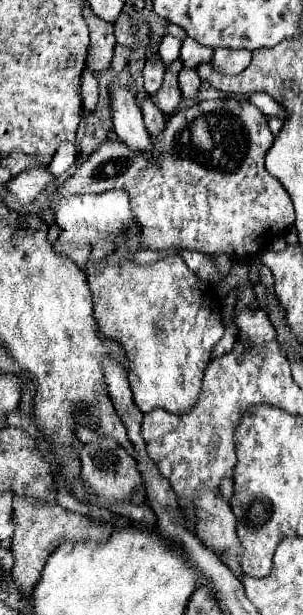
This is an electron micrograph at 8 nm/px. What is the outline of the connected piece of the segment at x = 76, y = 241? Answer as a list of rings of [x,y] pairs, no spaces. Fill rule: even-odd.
[[[111,190],[103,194],[75,194],[69,198],[61,198],[59,204],[55,206],[55,222],[61,228],[61,236],[59,236],[61,244],[67,244],[71,248],[85,246],[85,244],[91,246],[89,258],[91,262],[97,250],[105,252],[105,250],[115,250],[121,246],[122,238],[118,238],[118,234],[123,228],[127,230],[131,224],[135,224],[135,216],[131,212],[127,192]],[[111,236],[115,236],[116,239]]]

